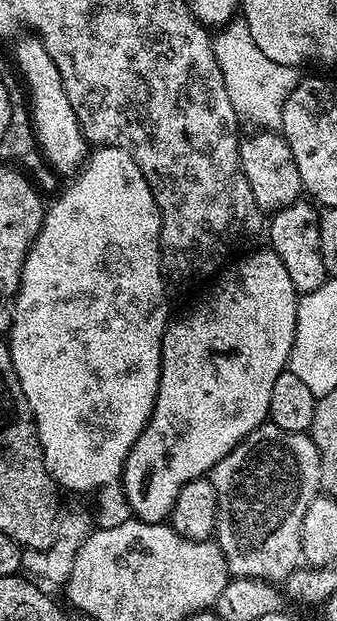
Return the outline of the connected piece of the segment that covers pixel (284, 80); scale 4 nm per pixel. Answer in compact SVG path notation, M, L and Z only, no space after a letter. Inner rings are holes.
M235 17L217 33L213 36L211 45L221 74L224 75L225 89L238 117L264 131L279 130L282 126L284 103L300 80L299 70L276 63L262 53L242 17Z

